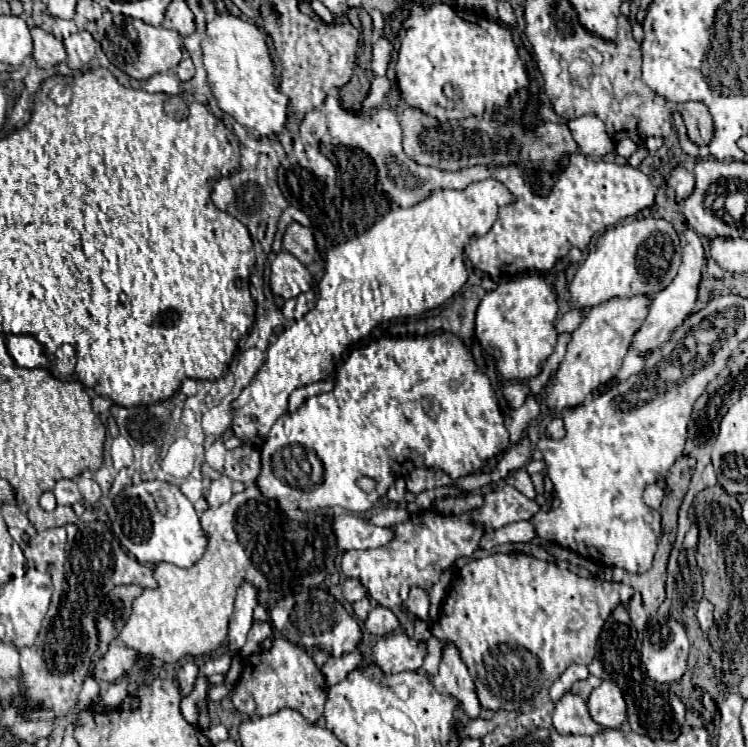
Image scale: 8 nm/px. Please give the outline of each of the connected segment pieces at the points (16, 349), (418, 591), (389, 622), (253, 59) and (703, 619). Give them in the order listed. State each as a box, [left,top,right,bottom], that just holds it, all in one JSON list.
[[7,336,49,368],[406,586,429,620],[365,606,399,636],[201,12,289,138],[697,600,714,632]]

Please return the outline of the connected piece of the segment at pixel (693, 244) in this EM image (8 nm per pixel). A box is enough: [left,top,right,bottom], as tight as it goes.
[617,230,705,380]

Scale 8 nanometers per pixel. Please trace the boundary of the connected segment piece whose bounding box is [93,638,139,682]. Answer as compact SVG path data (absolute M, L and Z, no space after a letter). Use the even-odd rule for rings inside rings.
M115 638L115 640L109 644L107 654L95 664L93 678L95 678L95 680L105 680L105 682L115 682L117 678L125 676L137 660L139 660L139 656L135 654L135 650L125 648L125 646L121 644L121 640Z

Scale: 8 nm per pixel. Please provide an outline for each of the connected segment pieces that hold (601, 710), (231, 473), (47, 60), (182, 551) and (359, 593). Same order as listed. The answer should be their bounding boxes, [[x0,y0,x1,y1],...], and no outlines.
[[587,682,627,728],[225,448,259,484],[31,26,67,70],[113,482,205,568],[343,578,367,602]]

